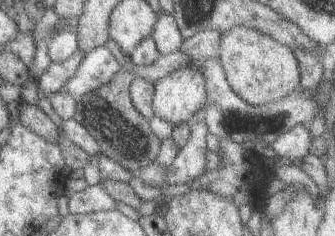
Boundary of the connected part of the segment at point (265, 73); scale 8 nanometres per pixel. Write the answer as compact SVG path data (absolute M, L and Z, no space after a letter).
M235 26L220 32L216 58L231 91L251 105L260 106L277 101L297 87L300 75L294 52L257 30Z

